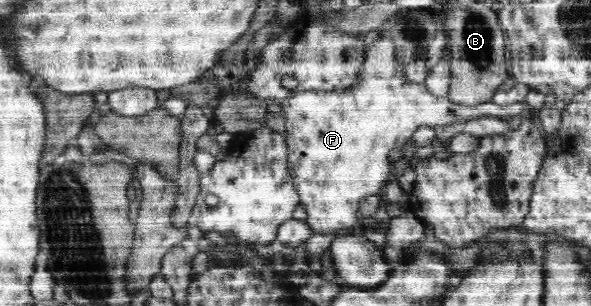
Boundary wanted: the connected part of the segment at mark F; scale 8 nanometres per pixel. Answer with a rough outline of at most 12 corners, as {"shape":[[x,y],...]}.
{"shape":[[393,37],[352,93],[284,103],[312,235],[346,234],[424,125],[509,120],[403,81]]}

